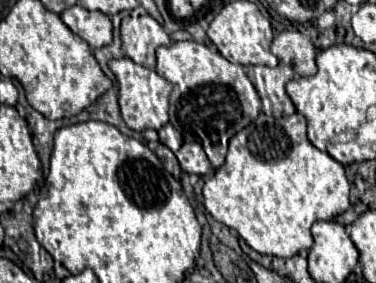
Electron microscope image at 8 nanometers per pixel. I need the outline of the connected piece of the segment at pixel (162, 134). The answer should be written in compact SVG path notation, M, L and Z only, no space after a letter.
M170 123L158 130L158 137L159 141L170 148L174 153L180 149L183 143L181 133L177 129L174 129L174 126Z

